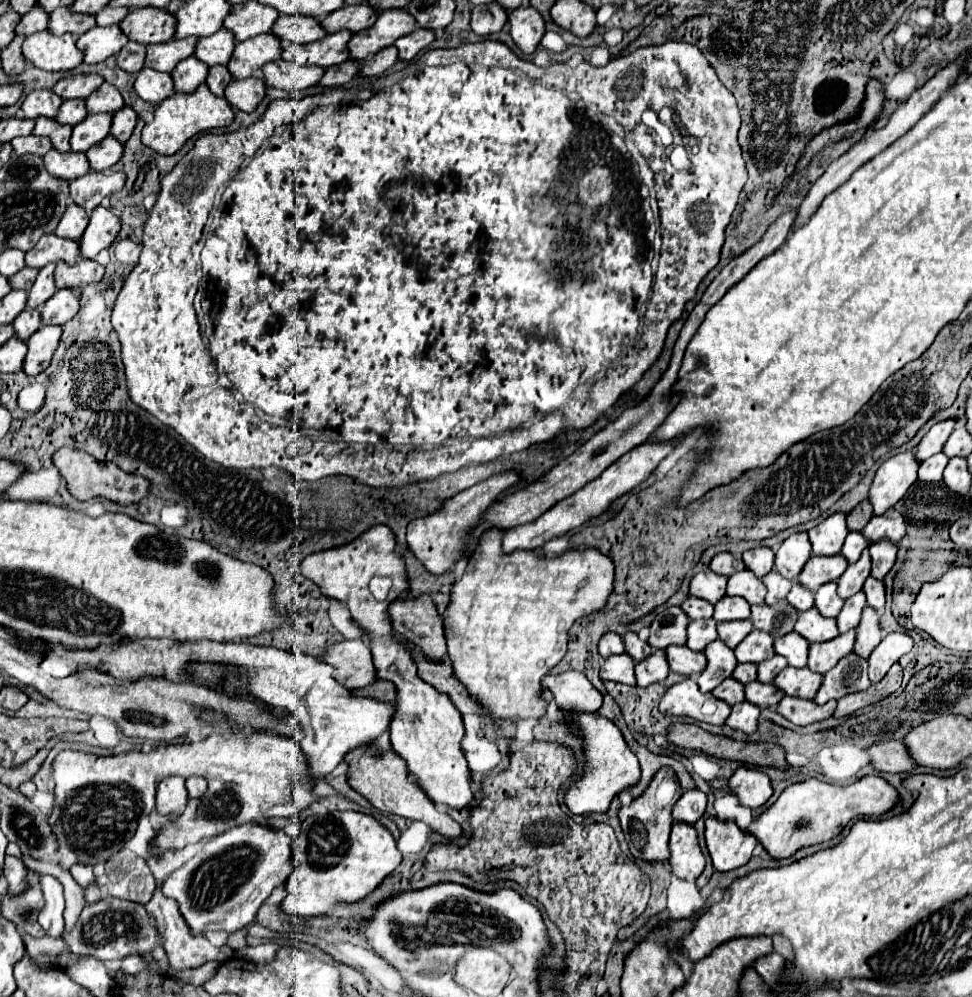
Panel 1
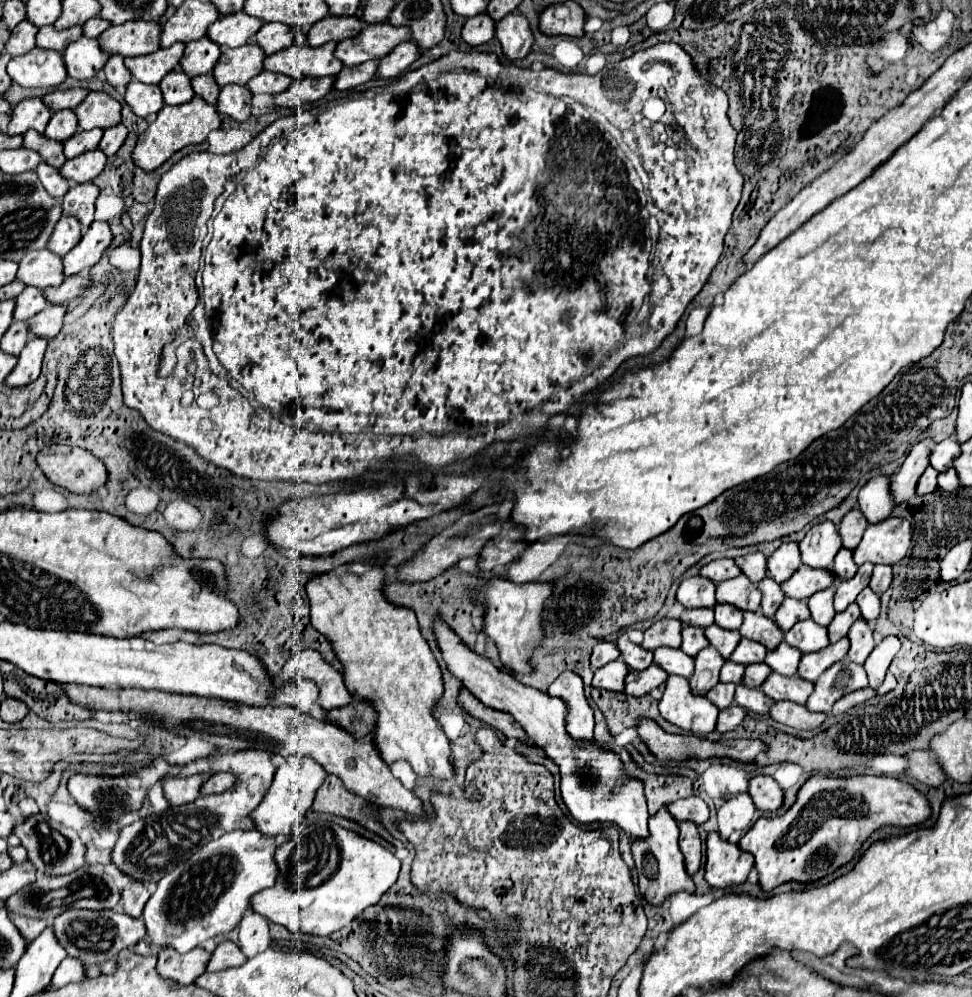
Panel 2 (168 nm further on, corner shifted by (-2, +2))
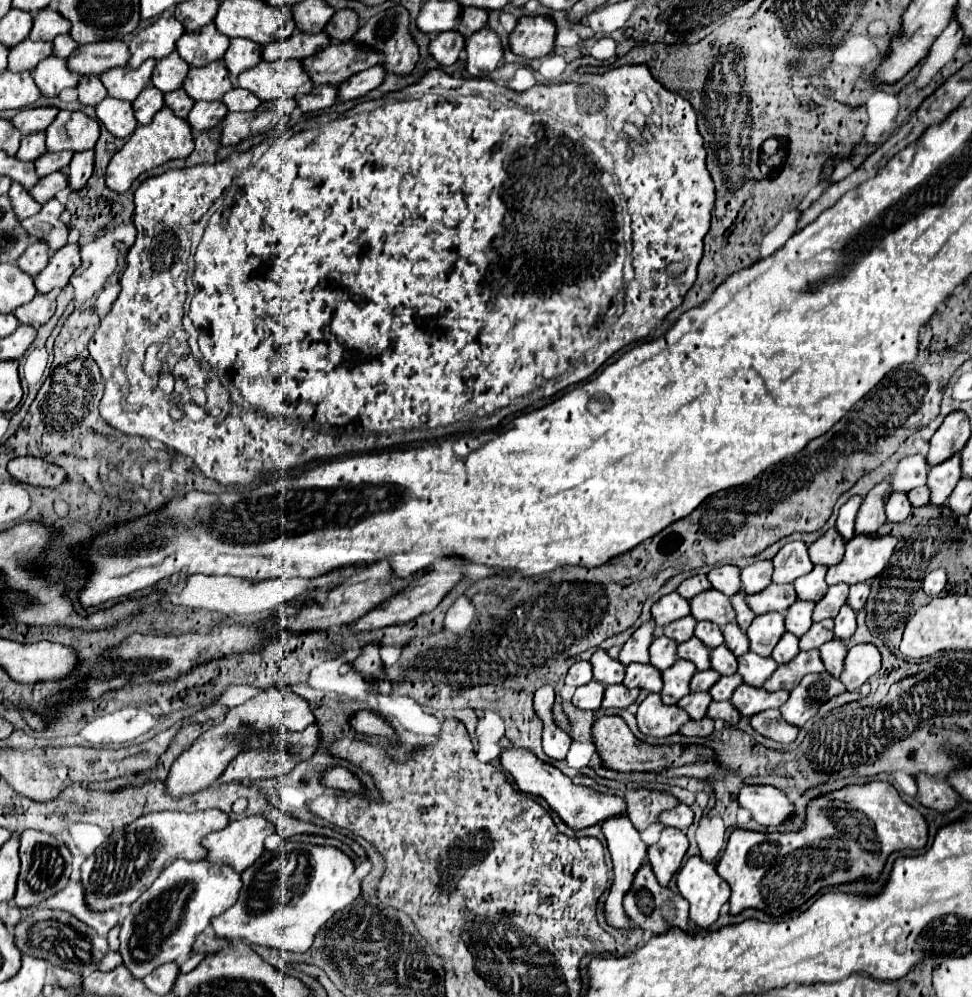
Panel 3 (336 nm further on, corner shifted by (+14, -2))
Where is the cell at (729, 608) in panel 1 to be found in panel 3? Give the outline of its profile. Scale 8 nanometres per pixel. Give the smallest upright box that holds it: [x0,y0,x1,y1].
[694,621,724,647]

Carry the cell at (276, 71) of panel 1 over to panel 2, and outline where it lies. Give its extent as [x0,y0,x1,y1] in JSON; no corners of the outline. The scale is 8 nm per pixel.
[246,71,294,95]

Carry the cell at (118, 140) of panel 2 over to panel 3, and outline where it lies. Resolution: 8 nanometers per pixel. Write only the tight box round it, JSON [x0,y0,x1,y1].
[68,149,94,189]

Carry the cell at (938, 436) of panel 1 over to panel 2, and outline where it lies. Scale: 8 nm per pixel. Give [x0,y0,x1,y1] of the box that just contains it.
[890,439,932,505]

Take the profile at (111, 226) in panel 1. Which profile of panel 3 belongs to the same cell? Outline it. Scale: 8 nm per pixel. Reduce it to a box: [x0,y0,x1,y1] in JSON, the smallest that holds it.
[34,243,80,293]

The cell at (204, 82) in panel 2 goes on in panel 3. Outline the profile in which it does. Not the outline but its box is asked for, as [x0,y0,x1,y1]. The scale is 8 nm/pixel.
[164,87,194,117]

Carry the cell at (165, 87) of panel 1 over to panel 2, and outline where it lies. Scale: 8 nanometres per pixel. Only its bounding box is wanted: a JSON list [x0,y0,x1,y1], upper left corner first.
[124,81,164,117]

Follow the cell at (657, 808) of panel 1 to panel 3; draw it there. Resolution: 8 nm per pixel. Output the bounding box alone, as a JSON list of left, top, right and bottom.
[624,861,690,933]

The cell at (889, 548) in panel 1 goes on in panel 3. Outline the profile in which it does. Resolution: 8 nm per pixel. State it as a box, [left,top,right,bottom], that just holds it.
[848,583,870,611]

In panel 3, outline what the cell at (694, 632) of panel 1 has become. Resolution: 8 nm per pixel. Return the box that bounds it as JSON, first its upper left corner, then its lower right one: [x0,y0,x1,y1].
[650,635,678,671]

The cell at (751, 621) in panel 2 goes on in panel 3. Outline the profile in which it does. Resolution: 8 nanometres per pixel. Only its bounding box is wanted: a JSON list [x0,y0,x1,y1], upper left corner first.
[722,621,750,657]

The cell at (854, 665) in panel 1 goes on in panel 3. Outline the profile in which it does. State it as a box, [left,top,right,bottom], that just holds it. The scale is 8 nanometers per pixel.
[780,671,846,727]

